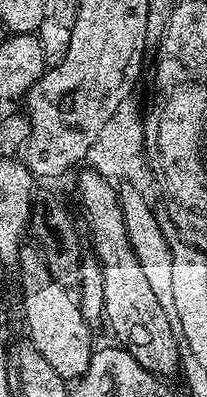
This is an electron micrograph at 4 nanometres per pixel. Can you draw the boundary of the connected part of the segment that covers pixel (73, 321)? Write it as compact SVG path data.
M33 245L21 248L19 272L21 271L21 311L25 314L25 327L29 342L43 353L43 357L55 368L55 373L66 381L76 381L91 365L95 350L93 331L81 312L81 307L72 299L70 288L59 285L47 269L45 257Z

